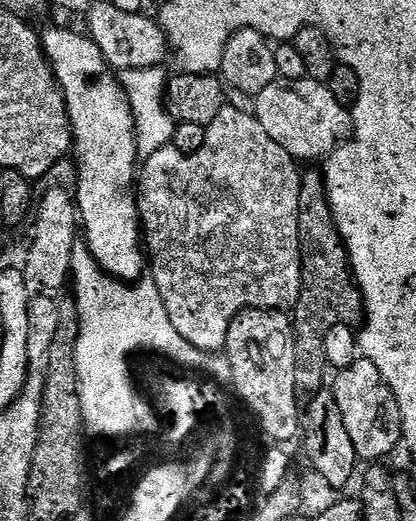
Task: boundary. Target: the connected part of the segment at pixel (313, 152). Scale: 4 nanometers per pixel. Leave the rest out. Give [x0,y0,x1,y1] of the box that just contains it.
[254,79,353,163]

